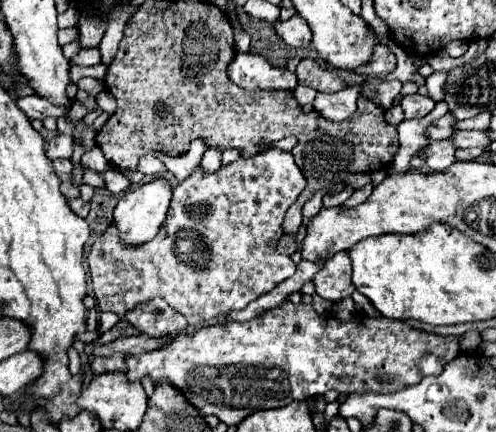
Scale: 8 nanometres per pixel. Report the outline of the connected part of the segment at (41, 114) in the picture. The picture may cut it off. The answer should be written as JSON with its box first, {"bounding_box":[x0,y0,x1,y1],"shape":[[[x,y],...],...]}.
{"bounding_box":[16,96,64,120],"shape":[[[26,96],[26,98],[20,98],[16,104],[30,120],[34,118],[44,120],[48,116],[54,116],[54,118],[64,116],[64,108],[56,108],[56,104],[48,104],[48,100],[40,100],[40,96]]]}

